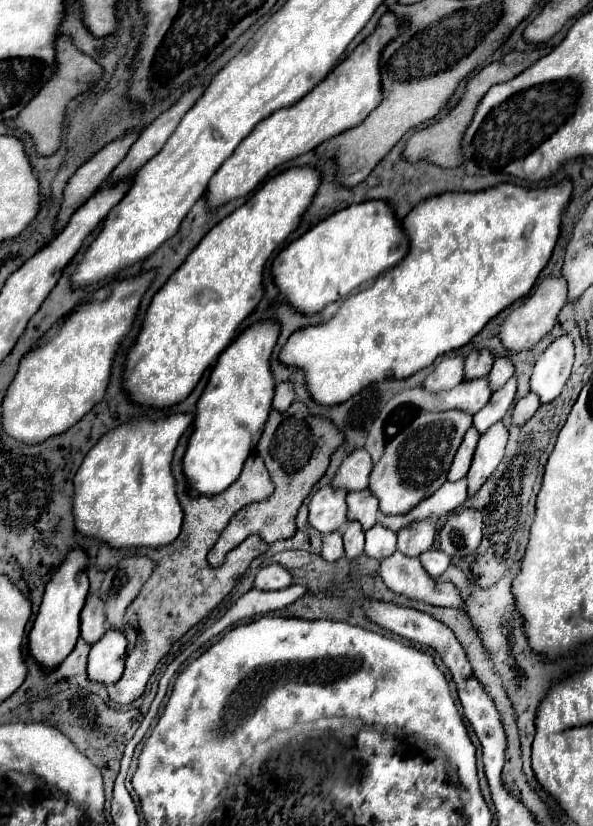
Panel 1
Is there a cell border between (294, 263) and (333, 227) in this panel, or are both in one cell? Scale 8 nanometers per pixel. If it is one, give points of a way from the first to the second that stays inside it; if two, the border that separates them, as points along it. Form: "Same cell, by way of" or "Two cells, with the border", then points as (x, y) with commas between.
Same cell, by way of (289, 254)

